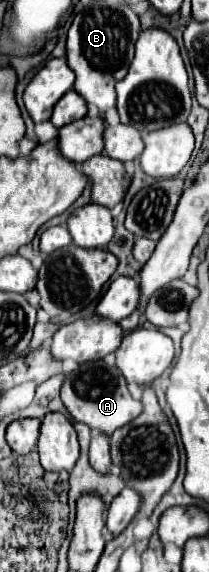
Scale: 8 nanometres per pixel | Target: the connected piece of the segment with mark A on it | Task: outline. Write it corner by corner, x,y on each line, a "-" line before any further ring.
103,360
83,362
75,372
69,372
61,386
61,400
75,420
85,422
91,430
103,434
113,434
119,426
125,426
141,412
141,402
131,398
123,374
117,368
107,366

